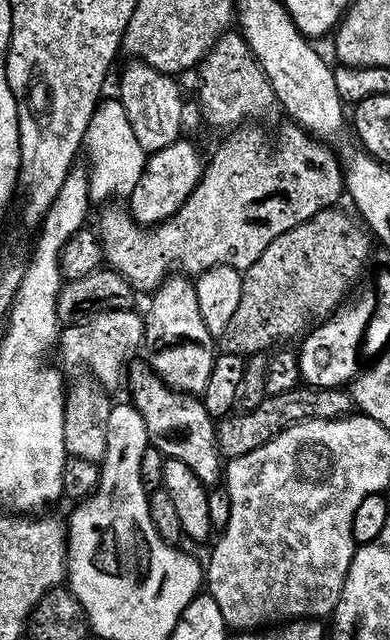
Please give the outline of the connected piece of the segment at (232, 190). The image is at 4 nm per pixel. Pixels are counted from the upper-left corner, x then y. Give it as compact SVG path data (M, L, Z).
M288 125L288 128L281 133L276 141L276 148L272 152L268 152L268 147L264 143L259 143L252 135L236 135L220 152L204 168L204 180L196 186L196 192L186 201L186 205L182 205L182 209L173 219L167 219L165 223L161 223L155 227L146 227L143 223L132 218L132 212L127 206L119 207L119 202L112 201L107 204L108 207L100 215L100 227L98 226L98 234L100 236L100 246L104 252L105 264L111 270L116 271L125 279L126 282L132 284L137 293L155 293L159 291L163 283L173 274L175 267L181 267L183 274L188 277L199 277L204 275L210 269L215 267L233 267L241 273L250 270L256 264L258 257L262 257L262 253L266 253L266 249L270 249L270 245L274 241L278 241L278 237L282 237L286 233L290 233L298 225L302 225L306 221L310 221L318 214L319 211L327 211L335 208L336 203L346 191L346 171L336 160L334 152L330 151L323 142L317 141L309 132L301 129L296 125Z

